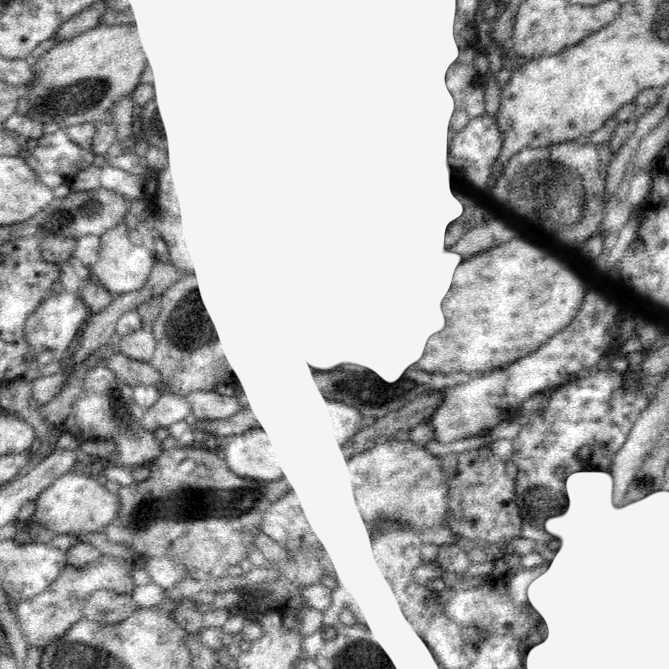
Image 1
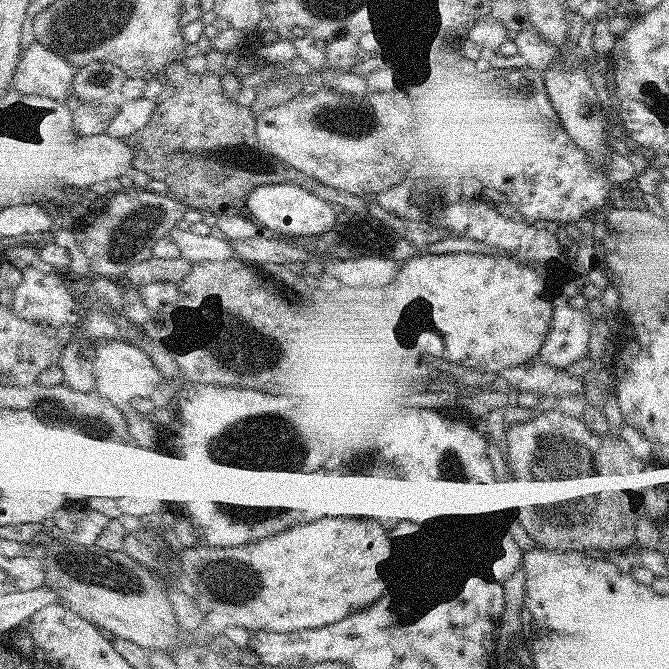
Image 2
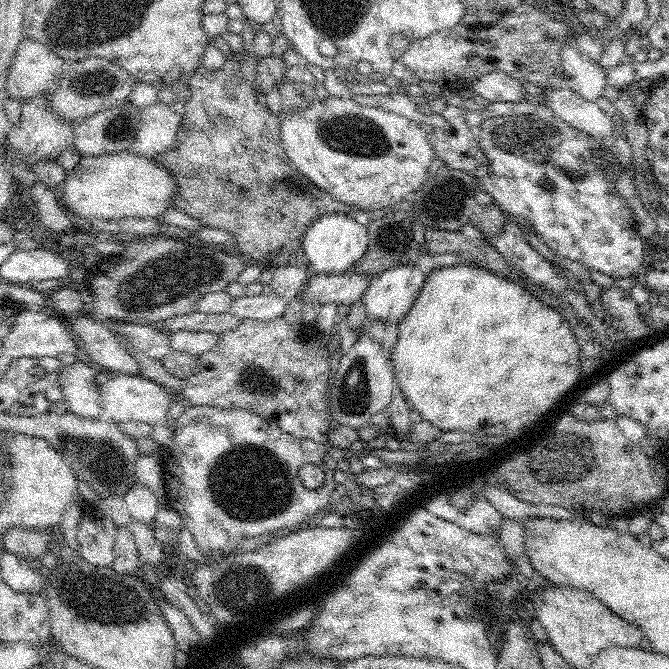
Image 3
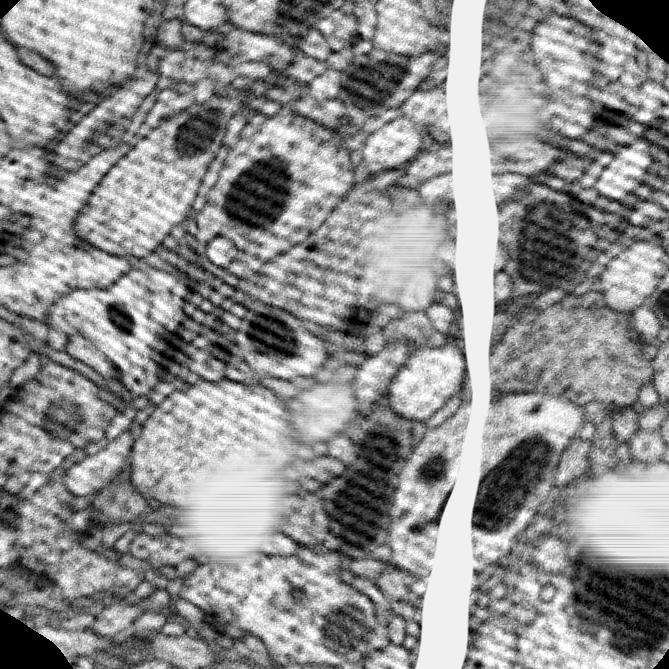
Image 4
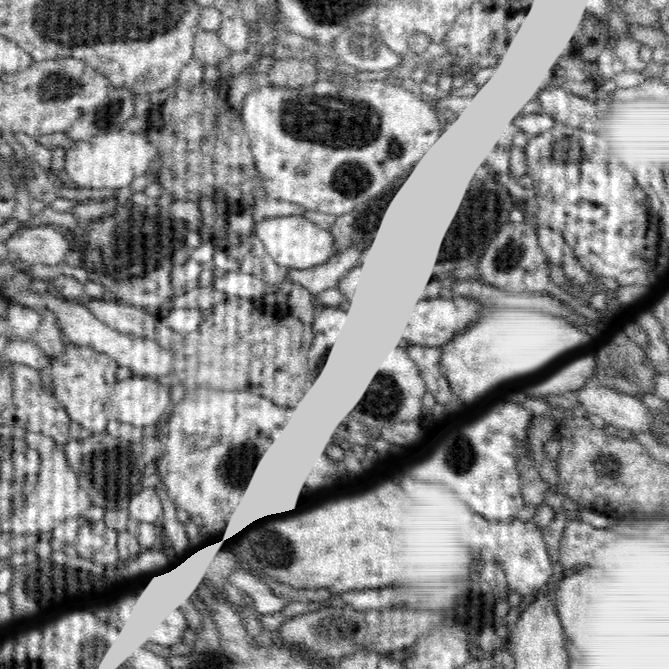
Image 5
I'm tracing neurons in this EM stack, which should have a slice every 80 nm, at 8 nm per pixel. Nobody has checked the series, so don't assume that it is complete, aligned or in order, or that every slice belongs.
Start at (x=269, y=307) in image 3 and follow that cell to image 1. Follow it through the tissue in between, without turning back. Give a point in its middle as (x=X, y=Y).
(x=168, y=408)

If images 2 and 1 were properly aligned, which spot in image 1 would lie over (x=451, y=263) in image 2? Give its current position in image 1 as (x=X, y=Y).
(x=479, y=359)

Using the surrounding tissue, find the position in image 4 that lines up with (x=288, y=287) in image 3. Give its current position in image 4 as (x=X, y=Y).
(x=431, y=311)

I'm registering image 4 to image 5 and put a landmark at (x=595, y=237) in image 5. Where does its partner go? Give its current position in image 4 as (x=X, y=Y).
(x=258, y=588)

